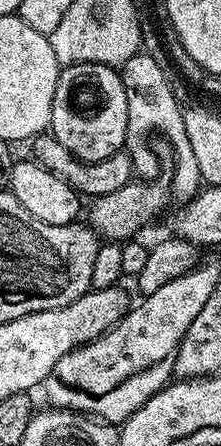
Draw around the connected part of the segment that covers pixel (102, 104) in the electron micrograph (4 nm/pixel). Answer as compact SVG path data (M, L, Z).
M73 63L60 69L49 127L57 144L69 148L77 160L100 162L126 147L128 124L123 75L116 67L105 63Z

